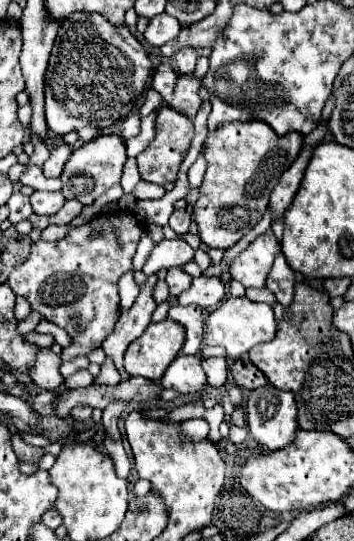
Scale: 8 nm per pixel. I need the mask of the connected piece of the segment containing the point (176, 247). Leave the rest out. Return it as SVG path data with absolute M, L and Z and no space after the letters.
M162 240L160 244L156 244L156 248L152 250L150 258L146 260L142 272L146 276L156 274L162 268L174 268L174 266L184 266L186 262L190 262L194 258L194 250L182 240Z

